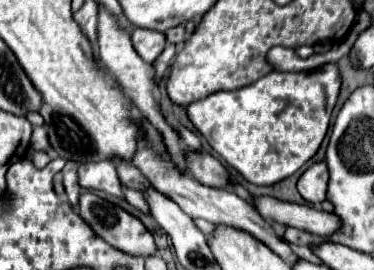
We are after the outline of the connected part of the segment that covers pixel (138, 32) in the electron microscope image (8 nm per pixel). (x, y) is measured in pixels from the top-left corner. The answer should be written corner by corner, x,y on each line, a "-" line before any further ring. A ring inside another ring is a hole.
136,28
132,32
132,44
134,44
138,56
144,62
152,64
160,56
160,52
164,50
166,36
162,32
152,32
152,30
144,30
144,28

